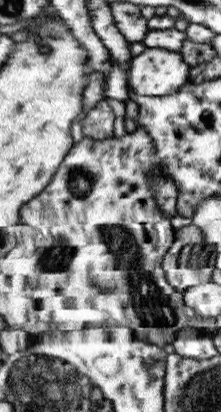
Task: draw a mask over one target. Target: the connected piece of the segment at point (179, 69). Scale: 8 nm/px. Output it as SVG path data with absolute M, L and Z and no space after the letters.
M147 48L131 63L130 88L139 96L170 96L191 82L191 67L179 52Z

